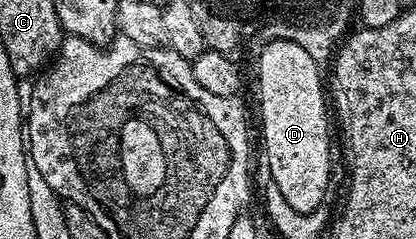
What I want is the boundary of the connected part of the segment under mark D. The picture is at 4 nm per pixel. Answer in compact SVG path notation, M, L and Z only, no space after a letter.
M275 39L261 48L259 55L261 55L261 63L257 66L257 82L261 85L261 138L265 141L265 154L269 157L268 177L275 184L275 188L279 188L279 192L283 192L283 196L287 199L287 204L291 204L291 208L295 208L295 212L311 212L311 208L319 208L326 205L325 193L329 190L329 173L333 170L333 150L329 147L329 118L331 122L331 110L327 105L326 87L325 90L321 87L321 71L323 70L310 54L291 39Z

